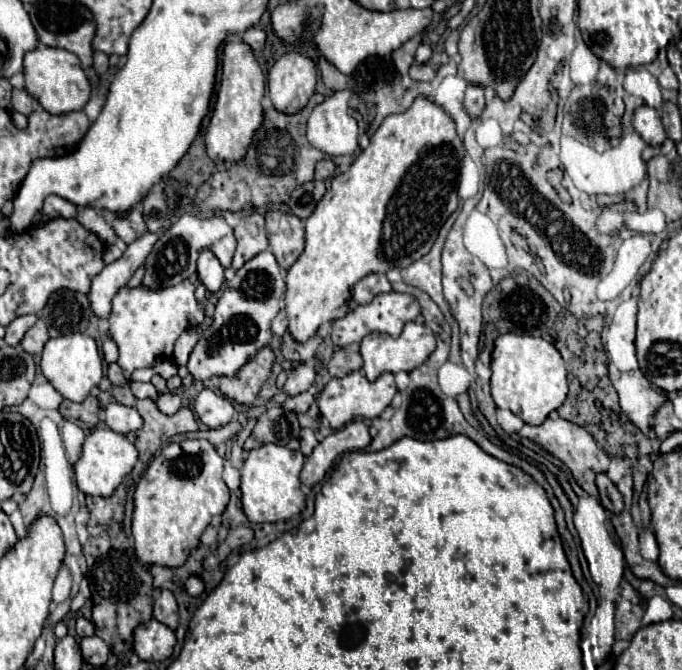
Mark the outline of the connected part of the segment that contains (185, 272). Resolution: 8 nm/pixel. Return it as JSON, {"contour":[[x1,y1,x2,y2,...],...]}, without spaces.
{"contour":[[183,213,153,245,151,253,147,255,143,267,145,267,145,275,143,275,143,285,159,291,165,287,173,287,185,279,189,279,195,273,195,263,197,257,203,249,209,249,217,255,217,259,221,261,223,267,231,265,233,253,235,253,235,235,233,229,227,225,227,221,219,215,213,217,197,217,197,215,187,215]]}

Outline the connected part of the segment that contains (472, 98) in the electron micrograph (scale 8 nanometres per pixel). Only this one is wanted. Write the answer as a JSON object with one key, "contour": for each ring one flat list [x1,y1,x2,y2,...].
{"contour":[[467,85,465,99,463,99,463,109,467,111,467,115,469,115,471,119,477,119,477,117,481,117,483,107,485,107,483,89,481,89,481,87,475,87,475,85]]}

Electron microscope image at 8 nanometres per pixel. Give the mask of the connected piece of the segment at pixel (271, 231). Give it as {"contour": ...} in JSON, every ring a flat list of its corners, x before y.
{"contour":[[269,211,265,215,265,221,267,221,267,237,271,251,279,267,287,271,303,251,303,243,305,243,303,225,297,217,285,211]]}

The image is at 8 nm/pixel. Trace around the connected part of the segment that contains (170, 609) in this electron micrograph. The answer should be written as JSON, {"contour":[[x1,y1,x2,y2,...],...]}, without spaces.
{"contour":[[163,589,163,591,157,595,157,599,155,599,155,603,153,603,153,617,155,617,159,623,163,623,163,625,167,625,169,629,173,629,173,631,177,629,177,625,179,625,177,601,175,601,175,597,173,597,171,591]]}

